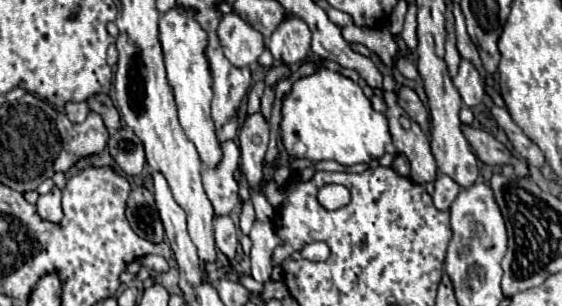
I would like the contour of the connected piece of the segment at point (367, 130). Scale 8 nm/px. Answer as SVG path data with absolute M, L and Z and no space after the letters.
M326 68L294 82L292 92L284 98L280 128L282 142L290 156L308 160L336 160L342 166L380 160L386 146L392 144L388 118L372 108L362 88L350 78Z

